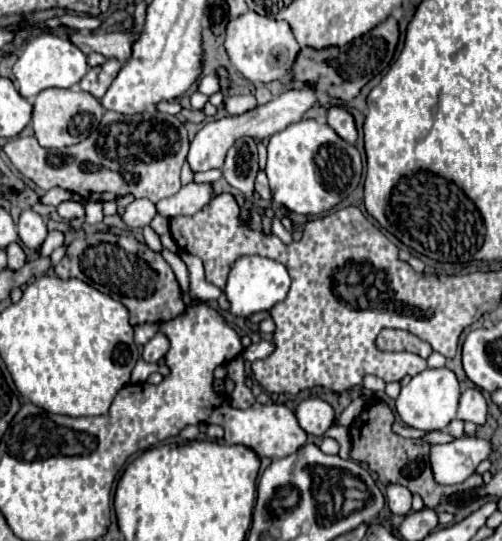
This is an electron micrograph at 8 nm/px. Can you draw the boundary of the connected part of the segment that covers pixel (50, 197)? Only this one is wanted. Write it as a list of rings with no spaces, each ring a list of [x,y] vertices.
[[[59,187],[47,191],[47,193],[41,197],[41,201],[43,201],[43,203],[49,203],[49,205],[59,205],[59,203],[63,203],[63,201],[67,201],[67,199],[71,199],[71,193],[65,191],[65,189],[59,189]]]

